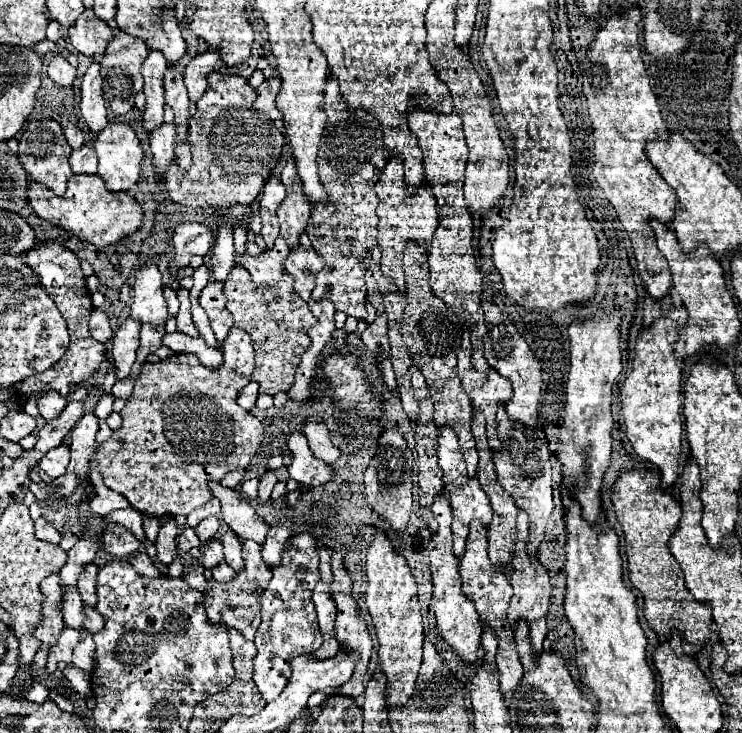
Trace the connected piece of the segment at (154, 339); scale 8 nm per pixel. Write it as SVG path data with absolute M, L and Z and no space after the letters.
M141 326L141 348L137 352L137 362L133 364L133 370L129 376L139 376L139 368L145 362L147 354L157 354L159 358L167 358L169 354L173 354L169 348L165 348L161 344L161 338L165 336L165 328L161 328L161 332L157 332L157 328L149 328L149 326Z

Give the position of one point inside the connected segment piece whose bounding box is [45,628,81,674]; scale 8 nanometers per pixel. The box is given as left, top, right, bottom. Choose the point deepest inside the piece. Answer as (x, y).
(68, 640)

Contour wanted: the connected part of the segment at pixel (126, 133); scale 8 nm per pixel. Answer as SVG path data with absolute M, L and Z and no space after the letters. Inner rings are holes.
M113 122L107 124L95 138L93 138L93 148L99 156L99 176L105 180L107 188L113 192L129 192L135 182L139 180L141 172L141 162L143 162L143 148L139 136L133 132L129 124Z

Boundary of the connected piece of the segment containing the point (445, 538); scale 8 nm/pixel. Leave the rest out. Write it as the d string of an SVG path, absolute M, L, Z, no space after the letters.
M439 494L431 506L431 512L437 520L437 532L431 538L429 544L429 552L431 552L431 578L433 578L433 612L437 618L437 632L443 636L445 642L451 644L453 652L463 658L465 662L477 662L477 650L481 646L481 634L483 634L483 624L479 620L479 614L473 606L473 602L469 602L465 598L465 594L461 592L461 580L459 580L459 562L453 556L451 544L453 544L453 534L451 534L451 512L449 506L445 504L445 496Z

